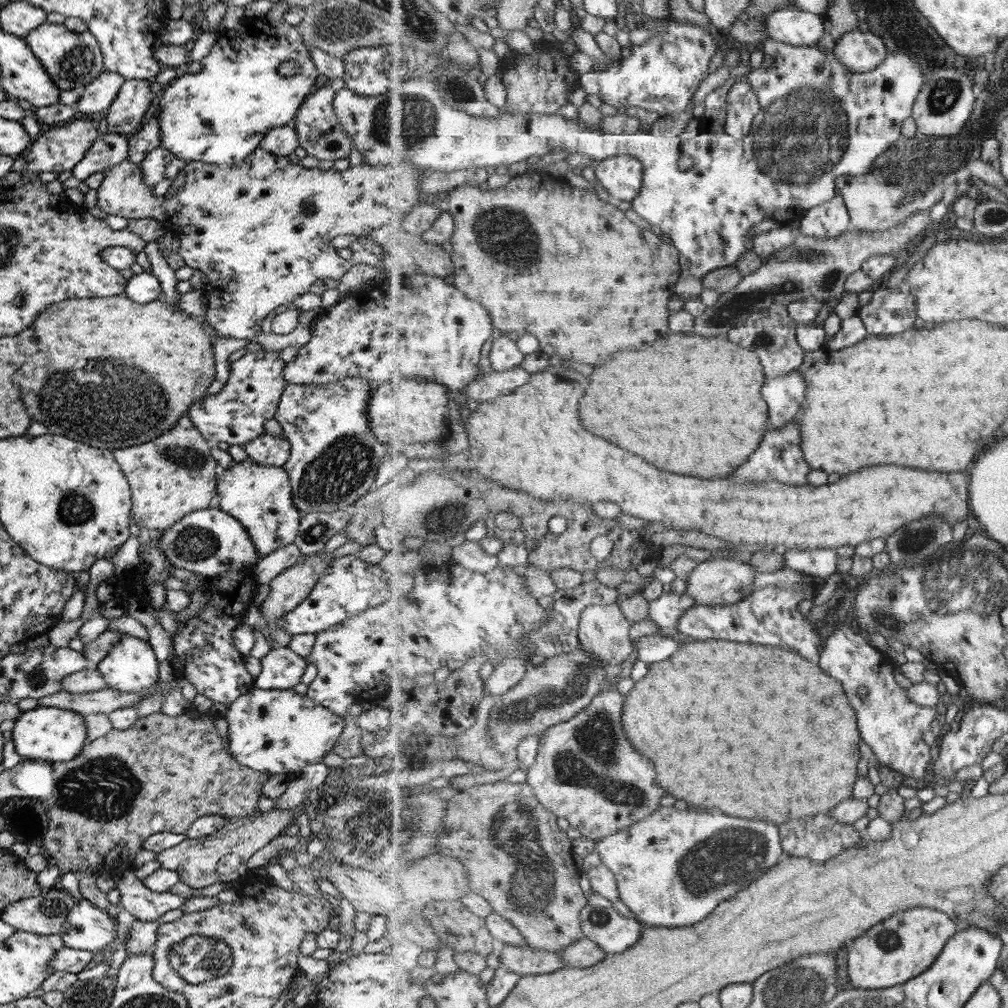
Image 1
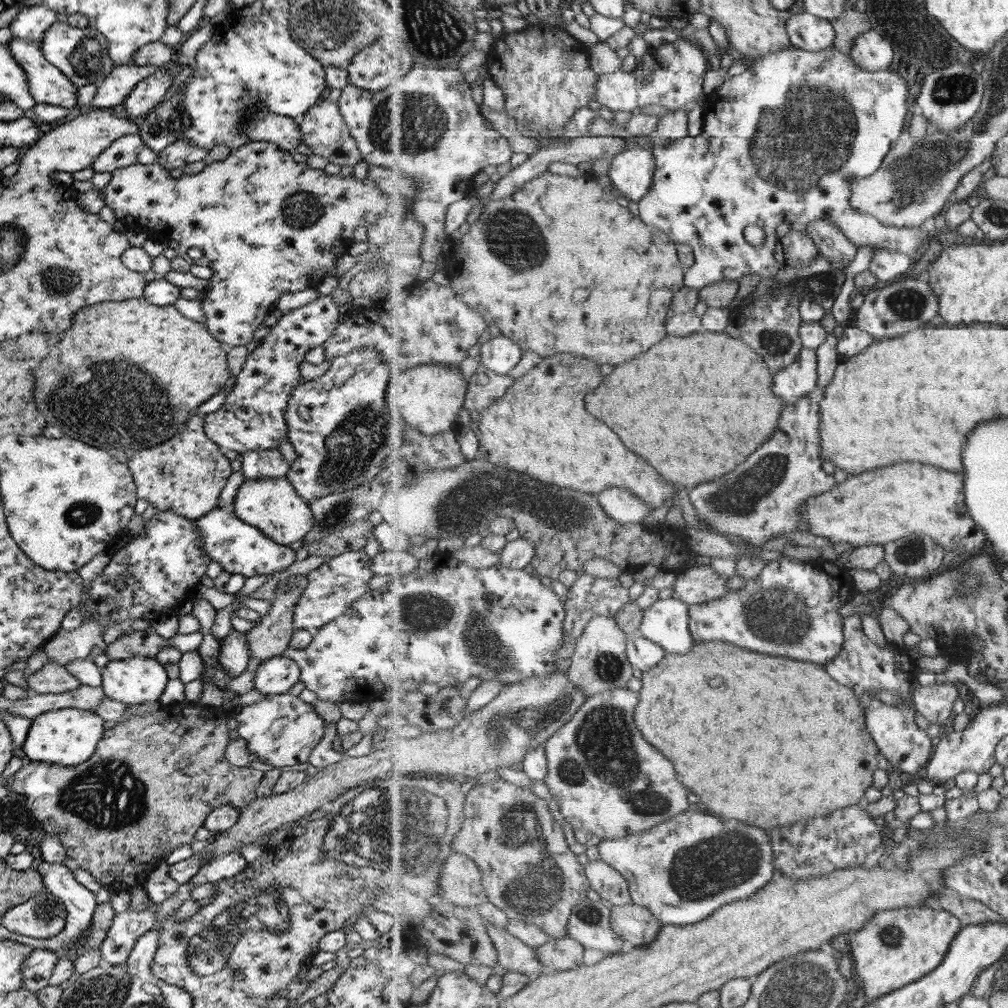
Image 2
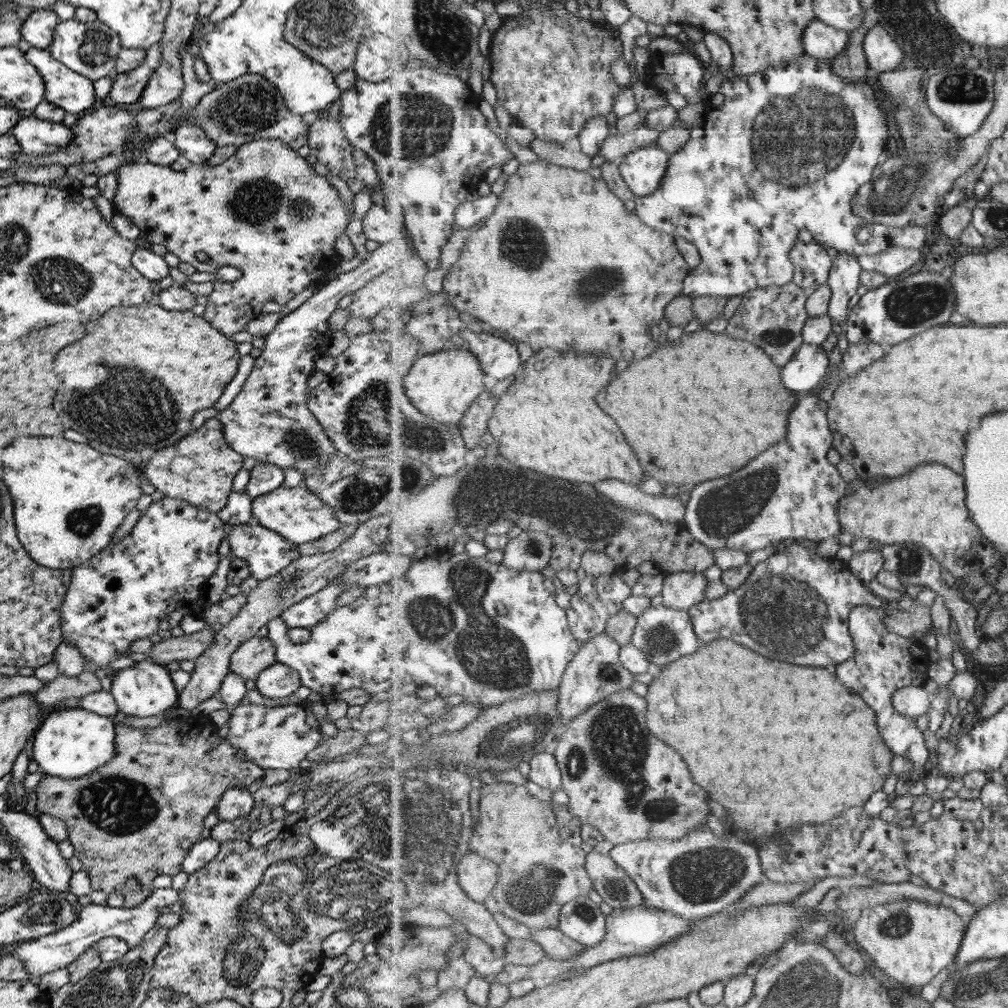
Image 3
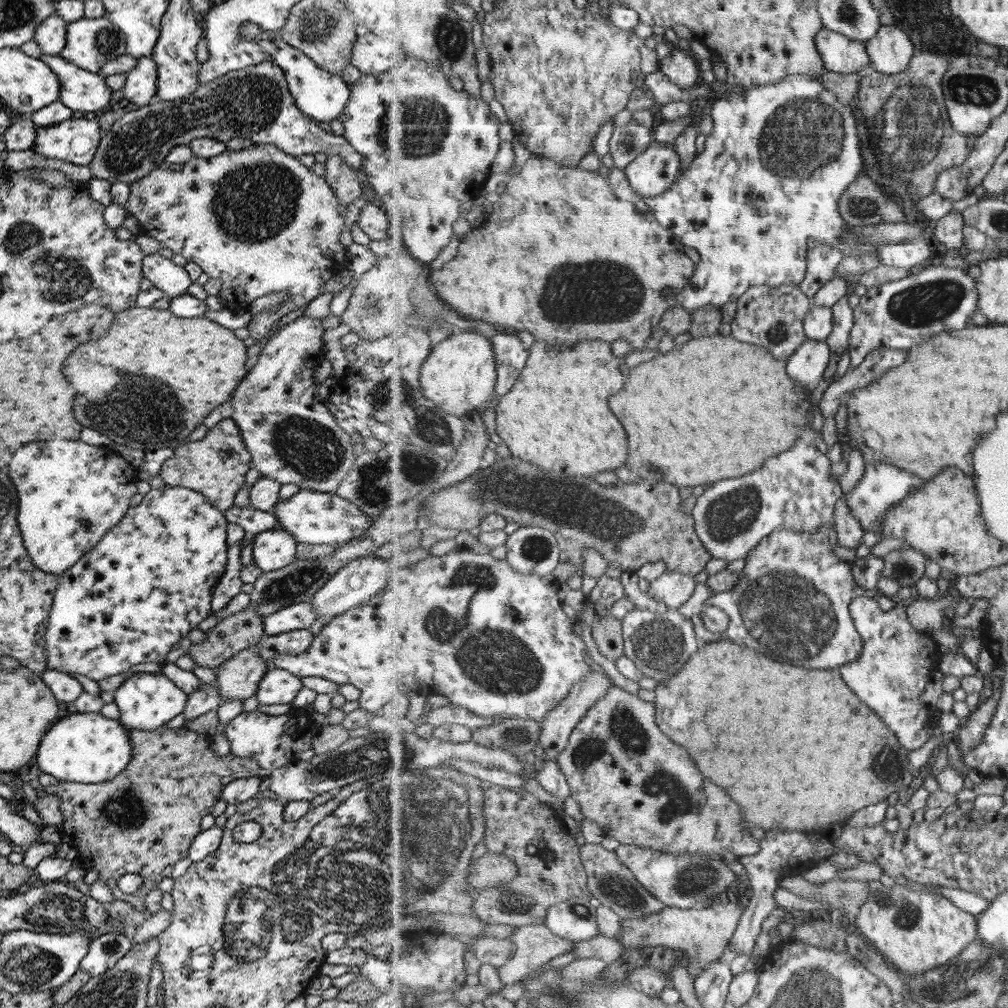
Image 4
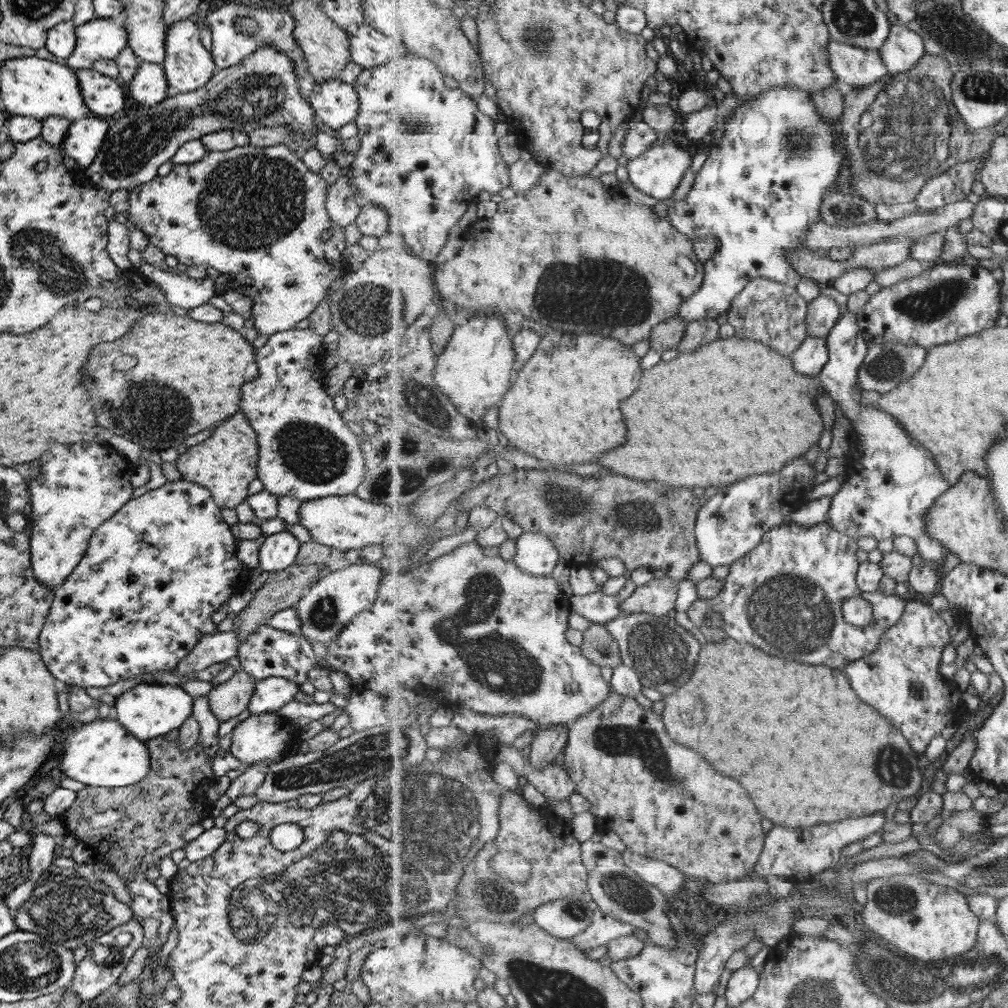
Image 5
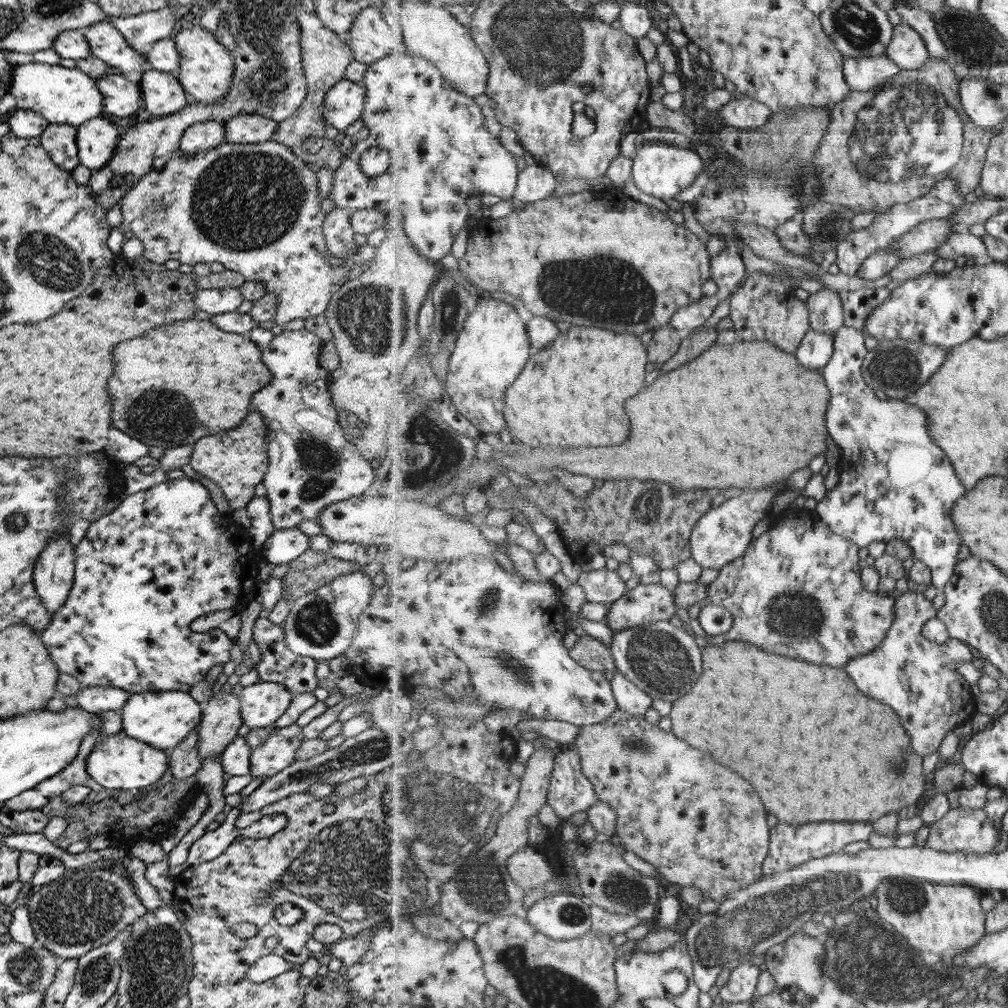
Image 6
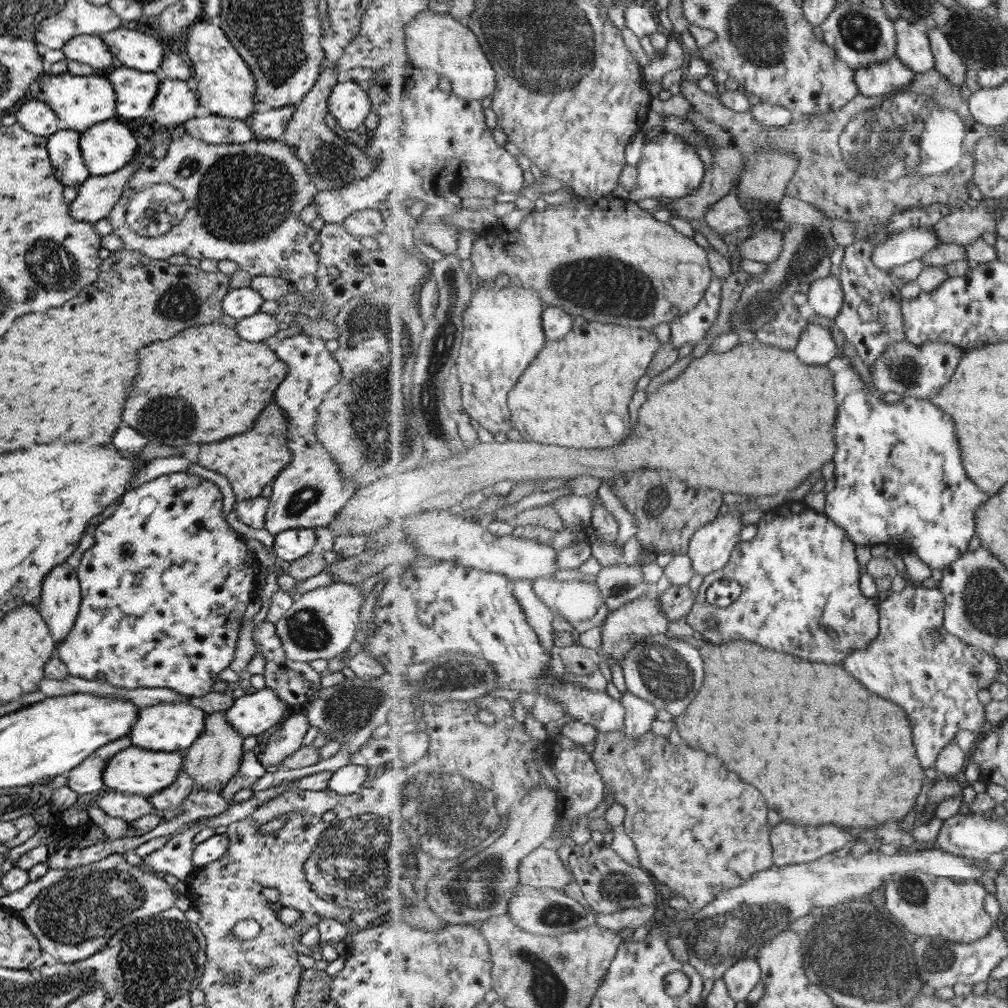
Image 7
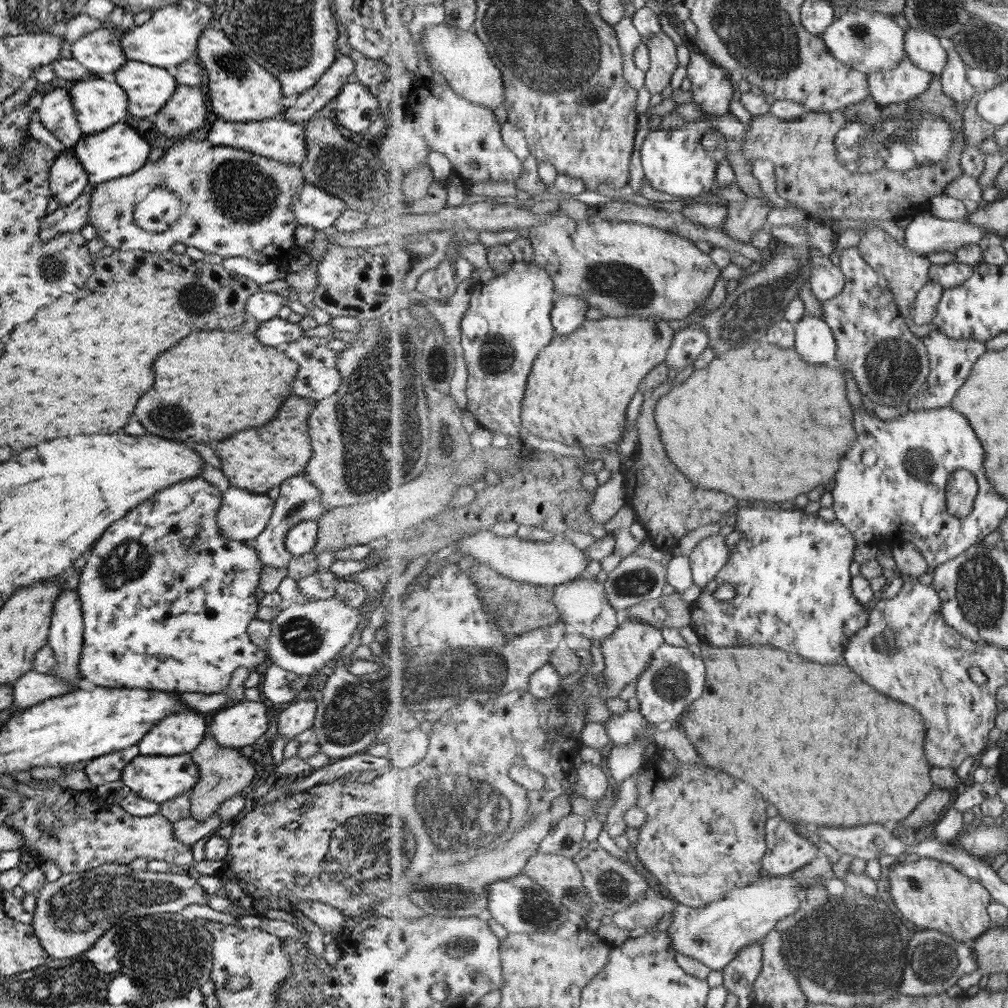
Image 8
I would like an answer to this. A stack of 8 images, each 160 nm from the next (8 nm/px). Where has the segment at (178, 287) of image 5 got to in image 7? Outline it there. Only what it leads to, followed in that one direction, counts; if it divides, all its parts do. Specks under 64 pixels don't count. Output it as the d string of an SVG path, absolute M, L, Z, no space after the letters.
M249 286L231 289L223 295L221 311L223 311L223 315L227 315L237 321L257 314L263 301L261 296L250 289Z

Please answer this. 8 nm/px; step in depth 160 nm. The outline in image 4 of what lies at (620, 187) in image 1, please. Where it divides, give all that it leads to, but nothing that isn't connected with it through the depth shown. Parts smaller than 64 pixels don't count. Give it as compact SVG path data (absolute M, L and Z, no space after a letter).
M656 143L639 154L624 171L637 194L656 197L677 182L682 166L682 159L673 145Z

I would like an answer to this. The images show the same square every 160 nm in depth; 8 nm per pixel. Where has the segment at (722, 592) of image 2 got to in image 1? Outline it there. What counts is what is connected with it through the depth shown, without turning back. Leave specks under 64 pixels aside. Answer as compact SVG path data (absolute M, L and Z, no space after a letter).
M714 559L699 563L693 572L688 576L686 592L692 596L699 605L733 605L745 600L756 591L755 582L756 570L749 562L741 562L739 559Z

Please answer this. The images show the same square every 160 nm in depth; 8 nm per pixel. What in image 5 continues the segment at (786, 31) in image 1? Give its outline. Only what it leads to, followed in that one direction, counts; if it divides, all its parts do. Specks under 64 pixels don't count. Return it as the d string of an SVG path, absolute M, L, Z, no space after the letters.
M830 40L830 63L839 83L847 89L878 83L889 72L878 50Z

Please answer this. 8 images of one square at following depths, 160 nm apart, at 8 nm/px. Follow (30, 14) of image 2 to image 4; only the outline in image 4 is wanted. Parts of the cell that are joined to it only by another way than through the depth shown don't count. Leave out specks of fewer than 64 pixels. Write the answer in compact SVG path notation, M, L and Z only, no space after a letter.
M56 14L47 15L33 29L32 40L41 53L57 56L65 46L65 27L67 22Z

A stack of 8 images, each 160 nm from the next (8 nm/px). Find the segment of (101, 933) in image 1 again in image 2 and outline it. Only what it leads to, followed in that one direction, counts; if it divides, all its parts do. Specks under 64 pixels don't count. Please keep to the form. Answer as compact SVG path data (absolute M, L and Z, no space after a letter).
M41 859L37 870L43 879L44 888L47 892L55 895L63 903L66 910L65 926L58 934L46 939L34 939L11 933L11 938L8 940L32 946L35 950L46 951L61 951L64 950L65 946L76 945L82 938L85 938L85 933L87 933L87 929L89 929L94 908L96 907L95 894L77 883L75 879L73 879L73 874L71 874L63 864L47 863Z

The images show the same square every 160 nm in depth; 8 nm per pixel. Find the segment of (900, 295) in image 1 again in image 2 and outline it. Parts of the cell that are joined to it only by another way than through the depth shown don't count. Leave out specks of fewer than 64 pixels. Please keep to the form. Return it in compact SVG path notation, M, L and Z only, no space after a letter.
M911 275L882 289L866 291L863 304L852 314L851 321L859 330L871 334L876 341L891 340L903 334L925 327L939 313L939 296L934 293L929 281L921 282Z

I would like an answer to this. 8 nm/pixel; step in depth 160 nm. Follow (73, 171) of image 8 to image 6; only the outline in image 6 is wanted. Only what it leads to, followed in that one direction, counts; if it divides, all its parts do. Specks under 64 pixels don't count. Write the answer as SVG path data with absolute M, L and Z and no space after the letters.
M51 124L38 136L51 162L61 170L71 172L79 164L75 142L76 128L64 124Z

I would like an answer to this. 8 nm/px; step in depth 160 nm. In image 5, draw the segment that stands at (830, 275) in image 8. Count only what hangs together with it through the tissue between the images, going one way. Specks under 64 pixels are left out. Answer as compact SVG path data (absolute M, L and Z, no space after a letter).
M819 295L808 306L807 329L809 336L827 338L842 316L839 304L833 298Z

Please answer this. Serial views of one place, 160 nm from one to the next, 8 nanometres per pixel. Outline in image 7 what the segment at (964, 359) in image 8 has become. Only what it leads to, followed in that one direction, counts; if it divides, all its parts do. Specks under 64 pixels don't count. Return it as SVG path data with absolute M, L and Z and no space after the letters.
M908 342L893 344L885 356L870 366L872 382L877 390L895 392L907 397L919 397L931 400L940 390L947 386L962 364L962 358L968 350L951 343L931 342L915 345Z

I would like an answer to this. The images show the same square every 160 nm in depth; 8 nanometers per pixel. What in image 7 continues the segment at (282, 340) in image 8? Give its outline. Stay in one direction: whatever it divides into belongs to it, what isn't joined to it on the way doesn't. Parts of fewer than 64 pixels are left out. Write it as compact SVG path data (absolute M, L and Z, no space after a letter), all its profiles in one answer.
M257 312L253 316L237 320L234 326L235 334L241 340L247 342L267 343L267 340L273 342L273 336L277 330L278 318L273 318L270 314Z

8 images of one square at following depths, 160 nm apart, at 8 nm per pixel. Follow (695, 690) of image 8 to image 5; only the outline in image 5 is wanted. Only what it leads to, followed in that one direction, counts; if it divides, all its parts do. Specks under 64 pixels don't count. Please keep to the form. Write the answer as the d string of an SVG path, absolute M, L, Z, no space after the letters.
M629 613L622 614L606 626L619 643L623 663L635 668L643 686L652 684L663 697L674 690L673 686L685 684L695 672L695 664L703 646L693 636L694 633L680 626L675 618L651 613Z

